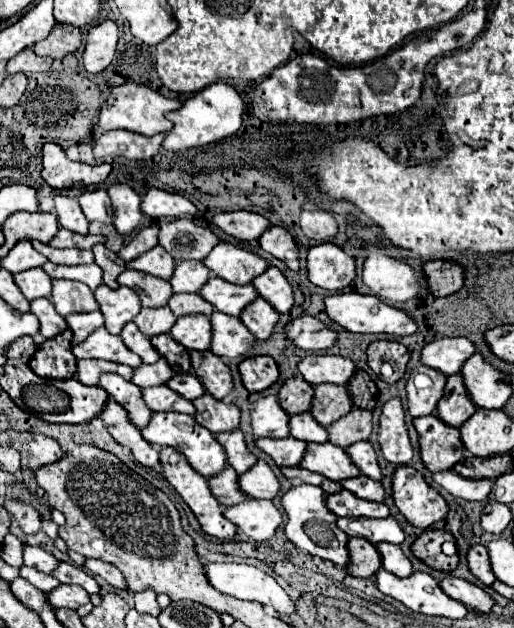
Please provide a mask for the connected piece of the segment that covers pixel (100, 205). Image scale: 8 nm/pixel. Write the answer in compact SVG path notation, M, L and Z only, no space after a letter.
M93 189L79 195L79 205L89 221L101 221L101 223L113 223L111 217L111 199L105 189Z

